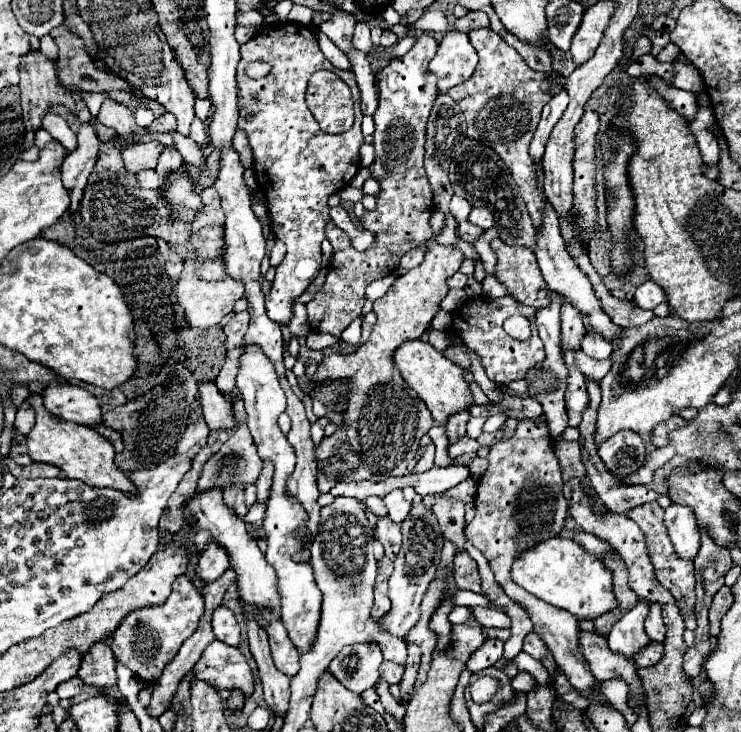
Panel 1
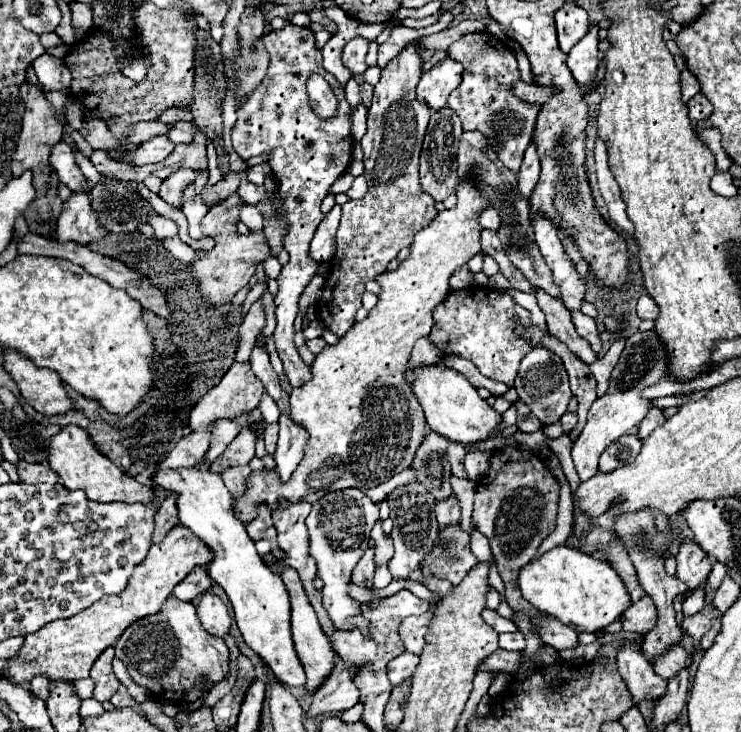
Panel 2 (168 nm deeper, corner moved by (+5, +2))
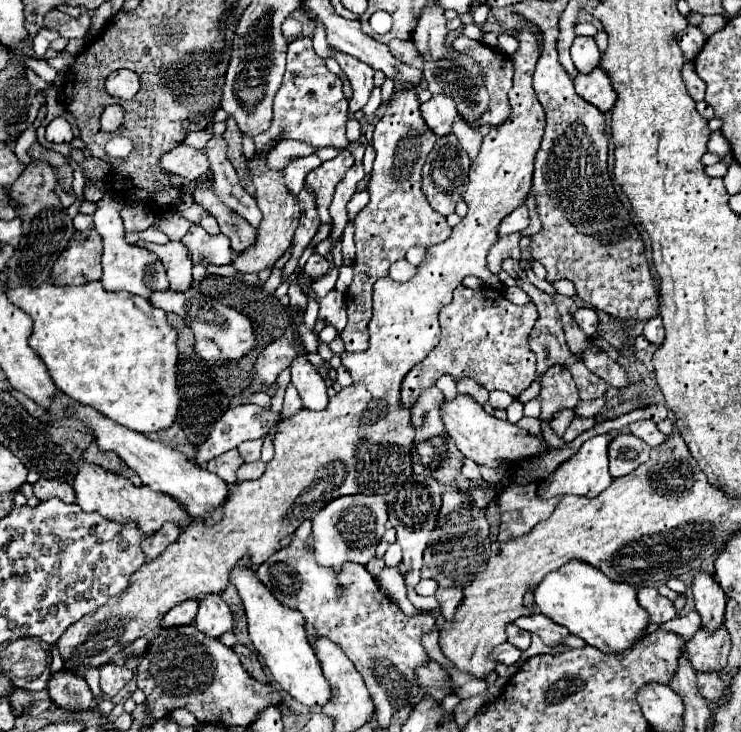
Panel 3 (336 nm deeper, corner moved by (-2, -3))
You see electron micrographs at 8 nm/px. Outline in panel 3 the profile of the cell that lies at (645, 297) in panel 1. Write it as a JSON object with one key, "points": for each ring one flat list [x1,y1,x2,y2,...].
{"points":[[657,316,657,318,653,318,653,320,649,320,649,322,645,324,643,336,645,336,651,344,655,344,655,346,659,348,659,344,663,344,663,336,665,336,665,330,663,330,663,320,661,320,659,316]]}

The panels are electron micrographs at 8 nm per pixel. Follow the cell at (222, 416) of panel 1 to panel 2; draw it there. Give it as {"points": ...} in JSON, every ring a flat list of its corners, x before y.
{"points":[[218,419,212,423,212,439,210,439,210,449,204,457,206,463,212,463,216,457,222,455,222,451,228,447,228,443,238,435,240,423,236,419]]}

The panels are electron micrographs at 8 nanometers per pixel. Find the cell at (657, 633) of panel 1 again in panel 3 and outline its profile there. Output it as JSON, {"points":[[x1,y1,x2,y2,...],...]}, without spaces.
{"points":[[637,588,639,604,649,612,651,622,669,622,677,616,677,610,671,600,663,598,655,588]]}

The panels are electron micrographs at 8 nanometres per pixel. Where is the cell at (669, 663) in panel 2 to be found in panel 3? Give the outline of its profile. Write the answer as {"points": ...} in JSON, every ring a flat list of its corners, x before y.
{"points":[[697,672,697,686,705,700,719,702,725,698,725,682,719,678,717,672,705,672,705,674]]}

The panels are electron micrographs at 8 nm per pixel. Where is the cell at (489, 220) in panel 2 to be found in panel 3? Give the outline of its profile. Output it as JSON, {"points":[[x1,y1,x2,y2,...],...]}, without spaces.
{"points":[[519,206,517,210,513,210,507,218,503,218,501,226,499,226,499,236,505,234,513,234,513,232,521,232,523,228,529,226,529,212,527,206]]}

